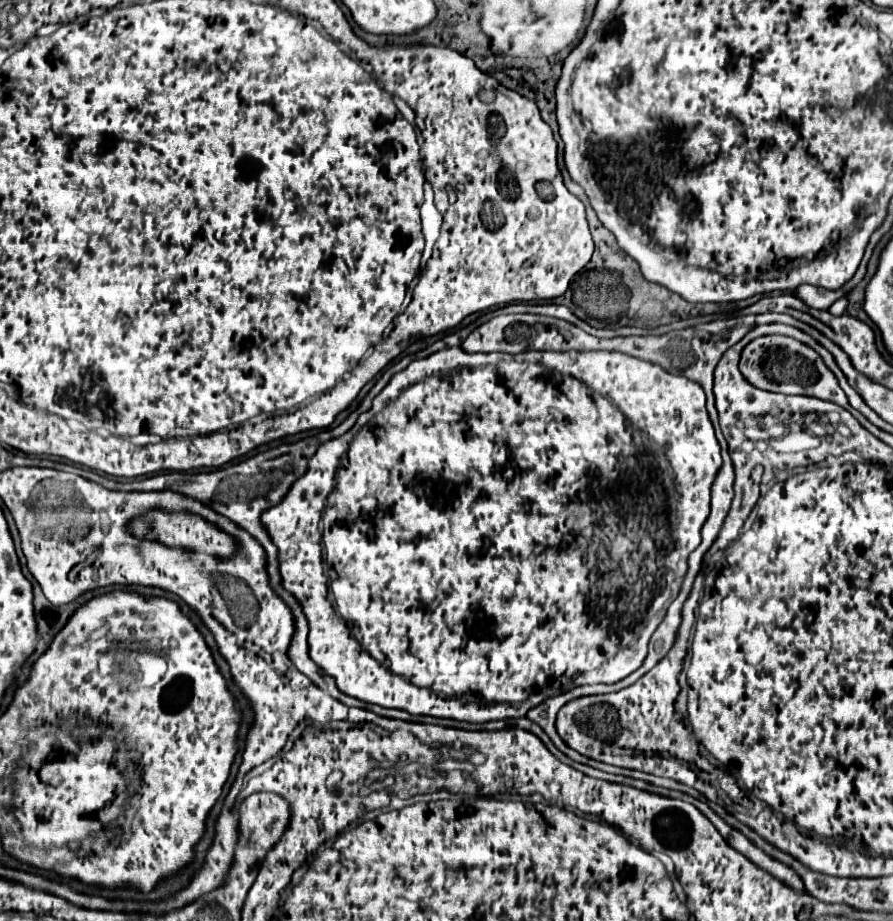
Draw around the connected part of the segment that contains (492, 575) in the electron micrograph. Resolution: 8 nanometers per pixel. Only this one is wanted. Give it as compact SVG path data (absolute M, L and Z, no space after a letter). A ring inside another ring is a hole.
M448 347L448 349L442 349L426 359L420 359L420 361L412 361L404 371L396 373L390 383L374 398L372 407L369 411L362 413L355 425L346 431L346 435L340 435L338 439L330 439L326 443L322 443L322 447L318 447L318 451L314 453L314 459L310 459L308 463L308 475L304 475L302 479L298 479L298 483L294 483L294 487L290 487L290 495L286 495L286 499L282 499L282 503L278 503L278 507L270 507L262 513L262 525L266 527L272 543L278 547L278 563L280 563L280 575L282 575L282 587L286 591L290 591L298 603L302 605L302 611L308 619L308 627L310 627L310 633L308 633L308 649L310 649L310 659L326 673L330 675L334 681L336 681L336 687L350 695L350 697L356 697L364 703L372 703L372 705L380 705L380 707L390 707L390 709L402 709L402 711L408 711L412 715L432 715L432 717L450 717L450 719L458 719L458 721L470 721L470 723L486 723L486 721L496 721L496 719L518 719L518 717L526 717L526 713L540 705L544 699L550 699L550 697L556 697L560 693L566 693L578 685L592 685L592 683L616 683L624 677L628 677L630 673L634 673L646 659L648 655L648 641L654 633L654 629L660 625L660 621L664 619L666 615L666 607L670 603L670 599L674 597L674 589L676 589L676 581L678 581L678 563L684 561L684 575L686 575L686 561L688 561L688 555L700 545L700 529L710 513L710 489L712 489L712 483L714 483L714 477L718 473L718 469L722 467L722 457L720 457L720 445L716 441L716 435L714 435L714 427L710 423L710 417L708 417L708 411L706 411L706 395L702 391L702 387L686 377L680 377L680 375L672 375L668 373L666 369L662 369L660 365L654 365L650 361L644 361L644 359L638 359L638 357L632 357L632 355L626 355L626 353L620 353L620 351L524 351L522 353L512 355L510 359L501 359L500 353L492 352L492 363L484 363L480 365L480 359L476 359L476 353L470 354L466 351L462 351L460 347ZM614 403L622 403L622 409L618 409ZM628 419L636 425L636 427L642 427L644 433L650 435L650 439L658 441L658 445L664 449L666 457L662 451L654 451L650 449L650 439L640 431L636 429Z

